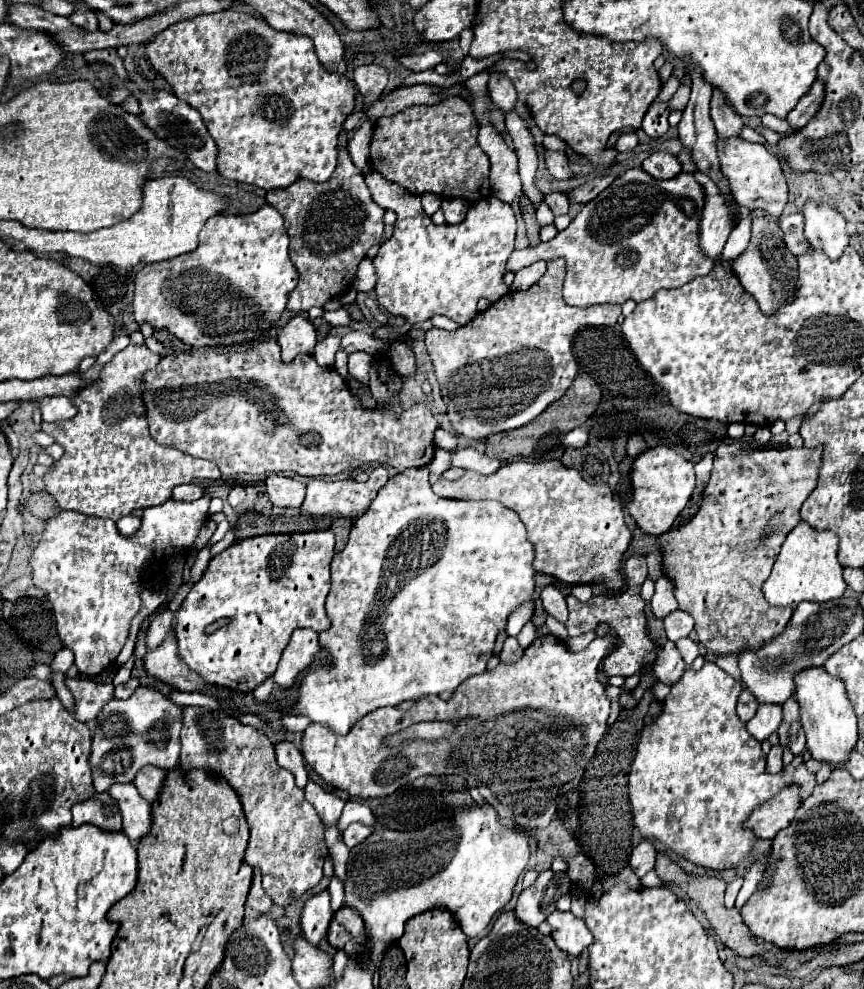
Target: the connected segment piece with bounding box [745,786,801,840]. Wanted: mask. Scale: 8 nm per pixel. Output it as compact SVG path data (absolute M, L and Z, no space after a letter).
M785 786L777 796L773 796L773 800L767 800L761 808L751 812L749 820L745 820L745 828L749 828L757 838L773 840L779 830L791 824L799 802L799 788Z

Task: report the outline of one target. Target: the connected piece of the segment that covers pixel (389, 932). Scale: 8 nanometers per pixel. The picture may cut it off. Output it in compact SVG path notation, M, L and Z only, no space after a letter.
M471 788L469 792L471 792L471 796L473 796L473 800L475 800L475 806L471 806L471 808L467 808L467 810L463 810L463 812L457 812L453 818L439 820L439 822L435 822L435 824L431 824L431 826L425 826L425 828L413 830L413 832L395 832L395 830L387 830L387 828L377 828L365 842L361 842L357 848L351 850L351 856L349 856L351 860L349 860L349 864L347 864L347 880L345 880L345 904L361 914L361 918L365 920L365 924L367 924L369 930L371 930L371 938L373 938L375 944L387 946L389 942L397 940L397 938L403 934L403 926L405 926L405 922L407 922L409 918L413 918L413 916L417 916L417 914L421 914L421 912L425 912L425 910L441 908L441 906L447 906L453 914L457 914L457 920L459 920L459 924L461 924L461 928L463 928L463 932L465 932L467 936L475 936L475 934L483 932L483 930L487 928L487 924L491 922L491 918L493 918L499 910L503 910L503 906L511 900L513 888L515 888L515 884L517 884L517 878L521 876L521 872L525 870L525 866L527 866L527 862L529 862L529 838L531 838L531 834L529 834L527 830L519 830L519 828L509 830L507 826L503 826L503 824L499 822L497 810L495 810L493 806L489 806L489 802L485 802L485 798L479 794L479 790L477 790L477 788L475 788L475 790Z

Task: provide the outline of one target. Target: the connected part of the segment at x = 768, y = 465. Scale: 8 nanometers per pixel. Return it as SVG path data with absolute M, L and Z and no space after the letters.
M749 442L721 444L715 450L711 480L705 486L699 512L689 522L673 526L659 536L663 574L673 582L679 610L685 610L695 618L699 642L707 648L705 660L715 662L719 656L739 654L739 650L747 644L749 648L757 648L761 640L779 636L787 626L793 608L771 608L771 604L761 596L761 584L769 578L787 534L801 522L799 510L807 496L815 490L819 464L819 450L777 450L769 446L753 446Z

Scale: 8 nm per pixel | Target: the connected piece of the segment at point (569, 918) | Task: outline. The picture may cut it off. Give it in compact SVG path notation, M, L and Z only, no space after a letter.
M555 910L547 918L547 924L551 926L551 938L567 954L579 956L593 942L593 934L585 926L585 922L571 912Z

